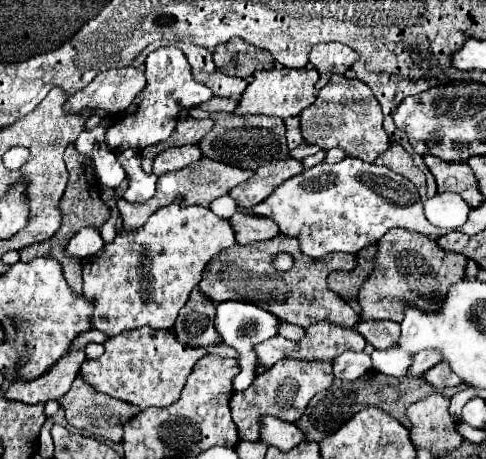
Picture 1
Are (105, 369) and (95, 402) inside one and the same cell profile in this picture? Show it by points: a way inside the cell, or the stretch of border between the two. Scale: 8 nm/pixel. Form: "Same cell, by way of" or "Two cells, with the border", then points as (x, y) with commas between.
Two cells, with the border (80, 374), (84, 376), (85, 382), (92, 385), (97, 392), (102, 392), (116, 397), (117, 400), (137, 405), (141, 410)

